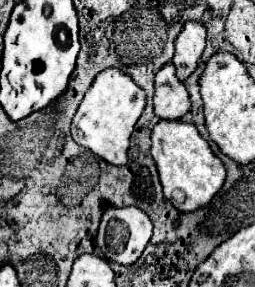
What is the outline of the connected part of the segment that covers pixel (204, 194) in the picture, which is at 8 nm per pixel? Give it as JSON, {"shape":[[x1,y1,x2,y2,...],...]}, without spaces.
{"shape":[[160,120,152,128,152,158,158,166,164,196,170,200,174,188,180,188,186,194,186,200,182,204,174,204,180,212,192,212,200,206,206,206,206,202,212,200,222,188,226,178,224,164,212,152,210,144,200,136,196,126,180,120]]}

